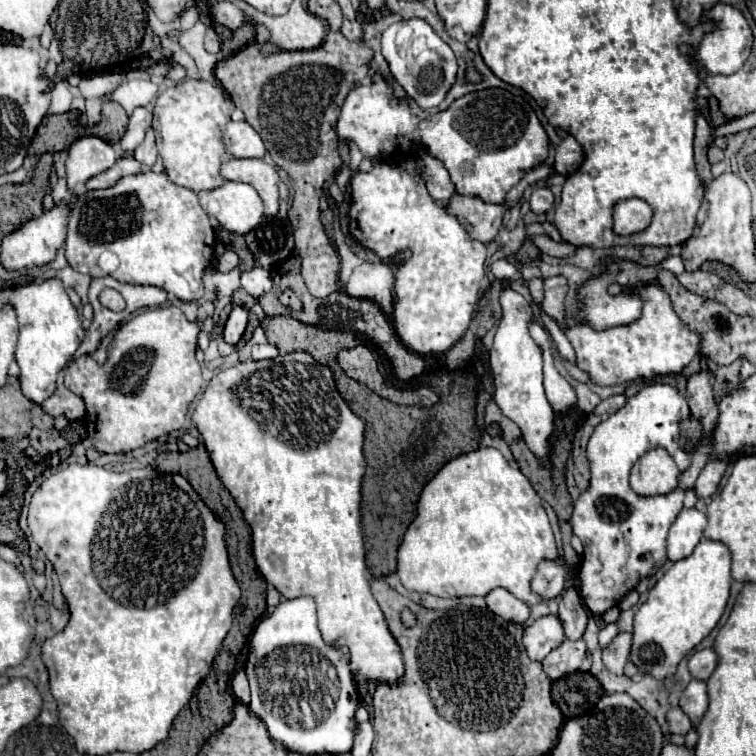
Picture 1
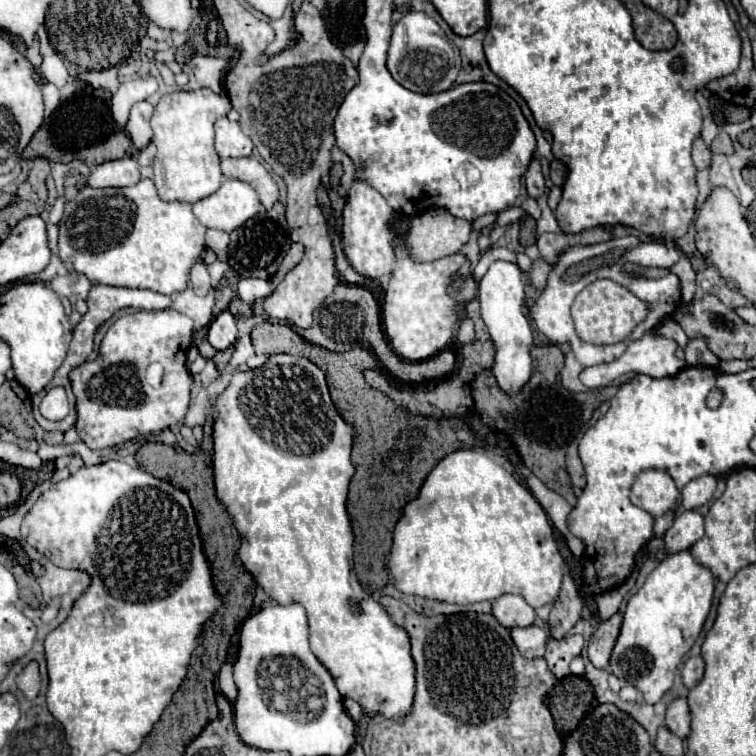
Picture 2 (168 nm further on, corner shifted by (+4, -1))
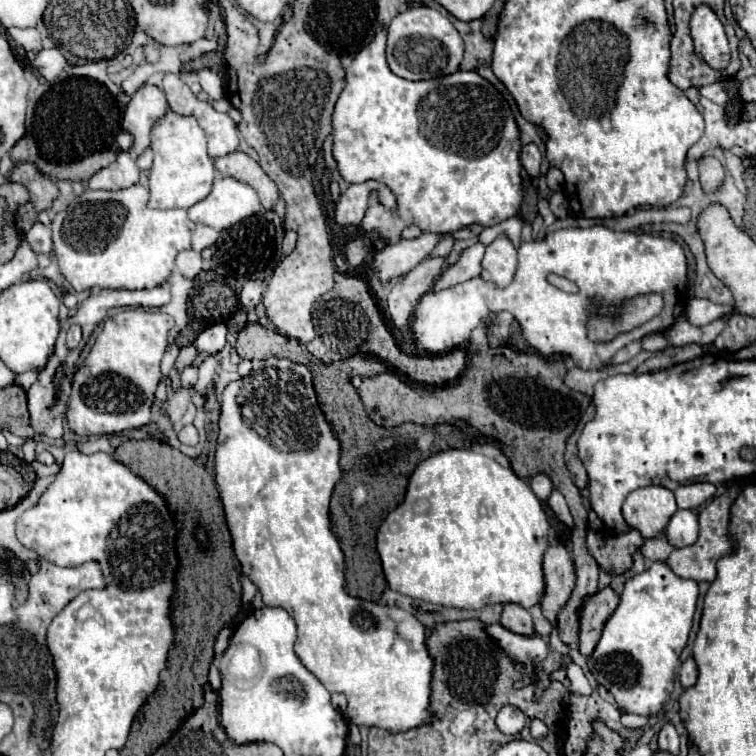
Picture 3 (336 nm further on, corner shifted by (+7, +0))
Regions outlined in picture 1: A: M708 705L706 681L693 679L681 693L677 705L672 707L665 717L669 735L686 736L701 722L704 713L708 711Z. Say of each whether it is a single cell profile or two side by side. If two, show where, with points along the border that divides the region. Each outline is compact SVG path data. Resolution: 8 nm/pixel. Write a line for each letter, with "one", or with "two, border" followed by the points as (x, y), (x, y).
A: two, border (677, 704), (687, 715), (694, 725)

